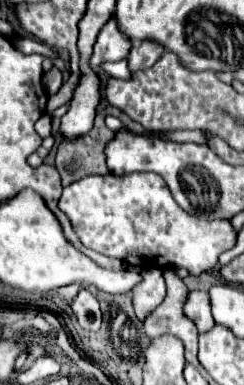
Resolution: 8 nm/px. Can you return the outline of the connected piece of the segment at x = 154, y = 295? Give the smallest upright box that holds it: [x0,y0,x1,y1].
[133,268,165,322]

